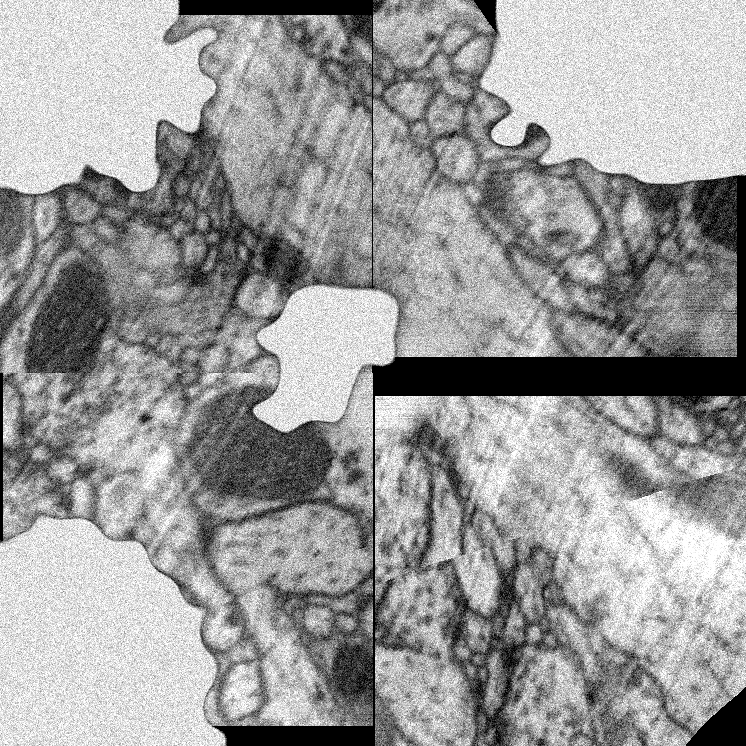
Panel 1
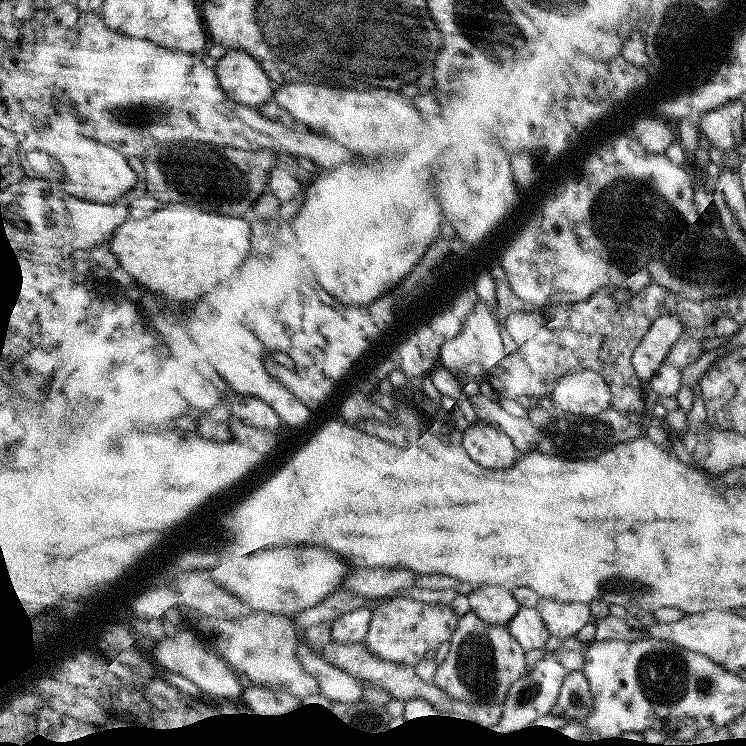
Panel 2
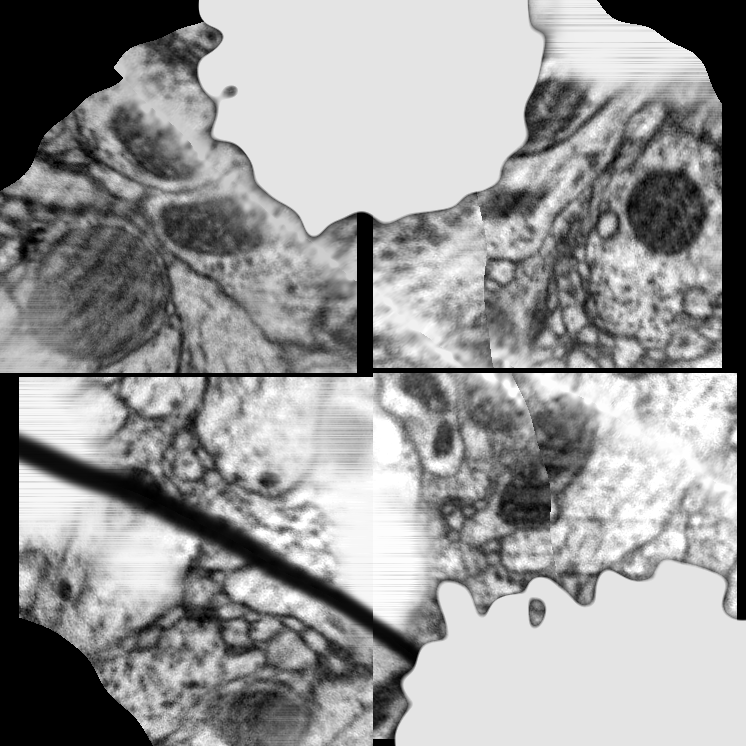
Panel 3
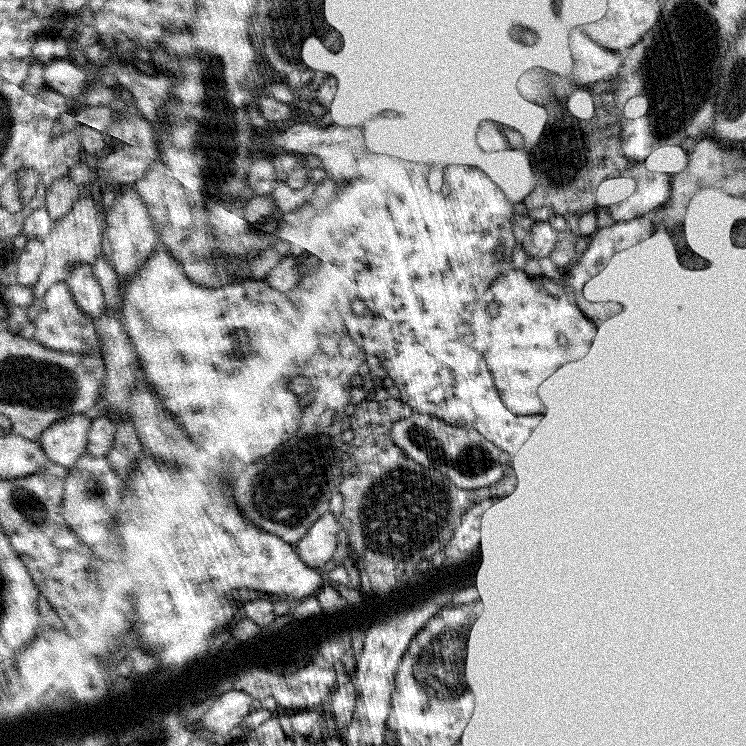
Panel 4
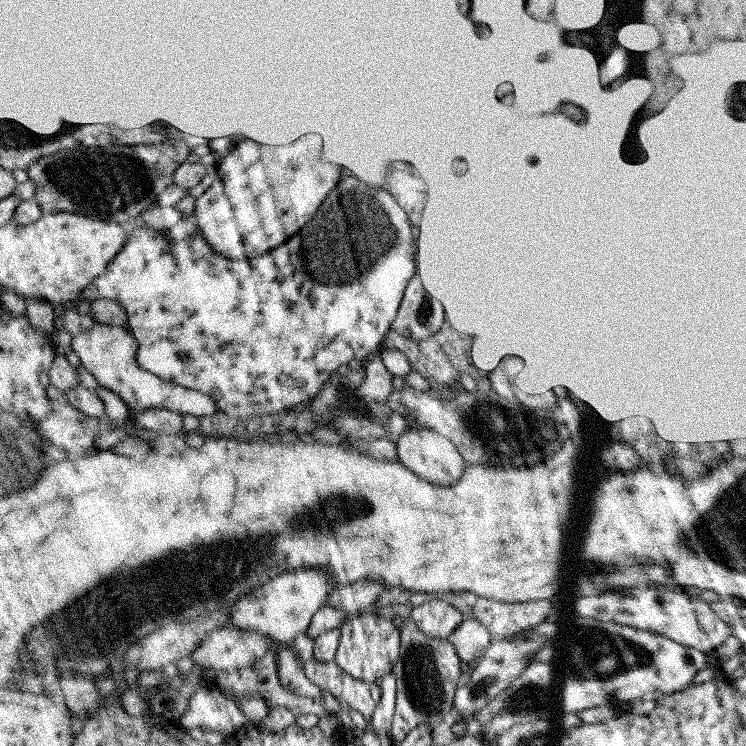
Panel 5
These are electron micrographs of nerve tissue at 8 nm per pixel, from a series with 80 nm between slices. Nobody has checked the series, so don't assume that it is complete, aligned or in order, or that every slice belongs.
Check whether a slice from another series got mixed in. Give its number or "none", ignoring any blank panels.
none

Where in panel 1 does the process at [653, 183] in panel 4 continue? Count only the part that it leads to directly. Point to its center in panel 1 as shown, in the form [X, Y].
[240, 694]

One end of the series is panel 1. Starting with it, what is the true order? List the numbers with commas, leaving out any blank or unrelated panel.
1, 2, 5, 3, 4

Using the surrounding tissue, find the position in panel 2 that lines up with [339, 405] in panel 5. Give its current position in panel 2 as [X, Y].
[389, 412]

